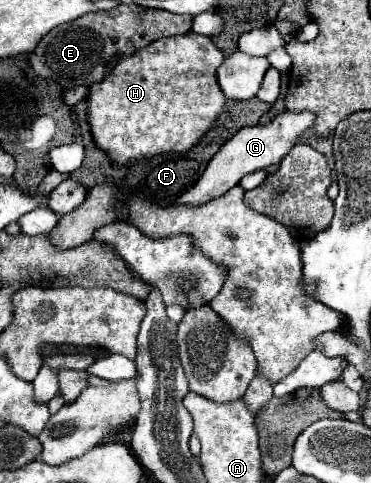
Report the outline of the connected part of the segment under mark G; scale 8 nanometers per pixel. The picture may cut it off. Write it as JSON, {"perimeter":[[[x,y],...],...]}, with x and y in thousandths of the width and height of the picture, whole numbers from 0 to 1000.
{"perimeter":[[[765,230],[755,234],[739,251],[728,251],[722,259],[690,259],[690,263],[658,263],[652,271],[642,271],[604,304],[598,313],[588,313],[561,346],[550,350],[544,366],[496,400],[485,404],[485,412],[474,416],[480,424],[507,424],[507,429],[528,429],[528,424],[550,424],[566,412],[598,408],[609,395],[620,395],[625,387],[636,387],[647,379],[647,371],[668,358],[685,358],[695,350],[717,350],[728,342],[749,342],[771,317],[782,313],[782,304],[798,296],[798,288],[830,271],[846,255],[846,238],[830,230],[814,234],[787,234],[787,230]]]}

